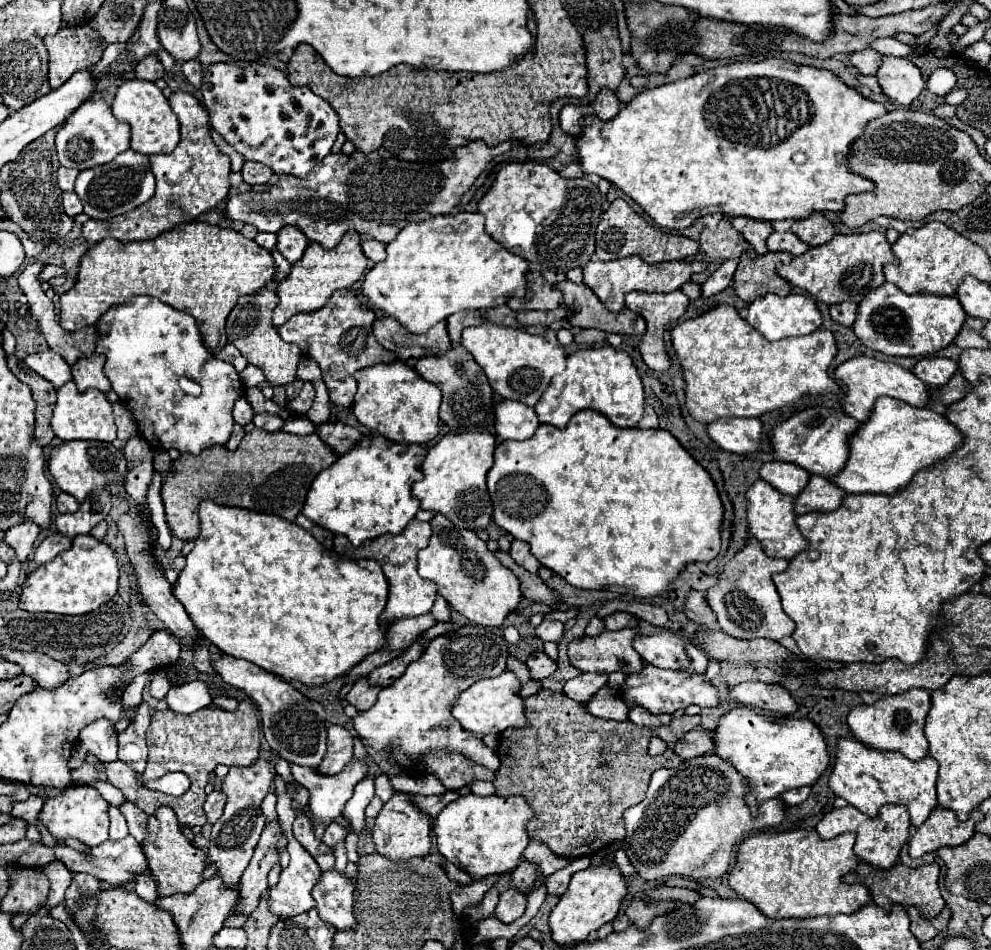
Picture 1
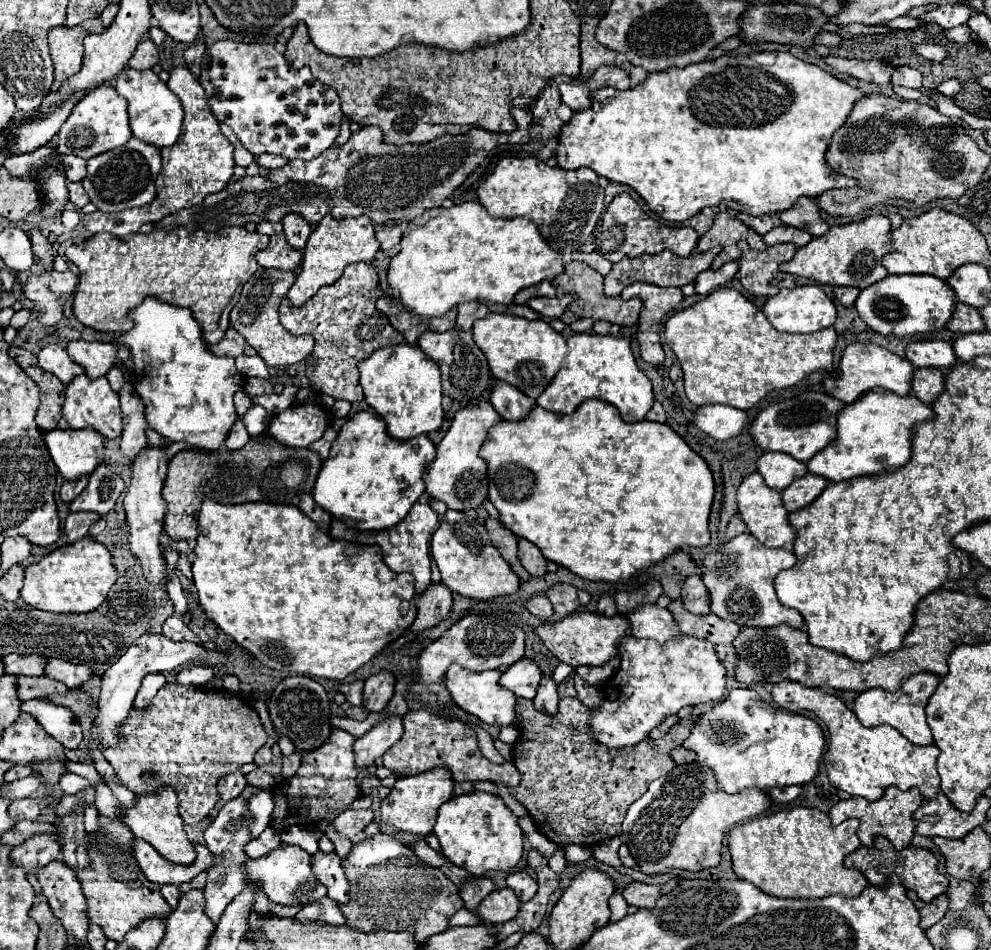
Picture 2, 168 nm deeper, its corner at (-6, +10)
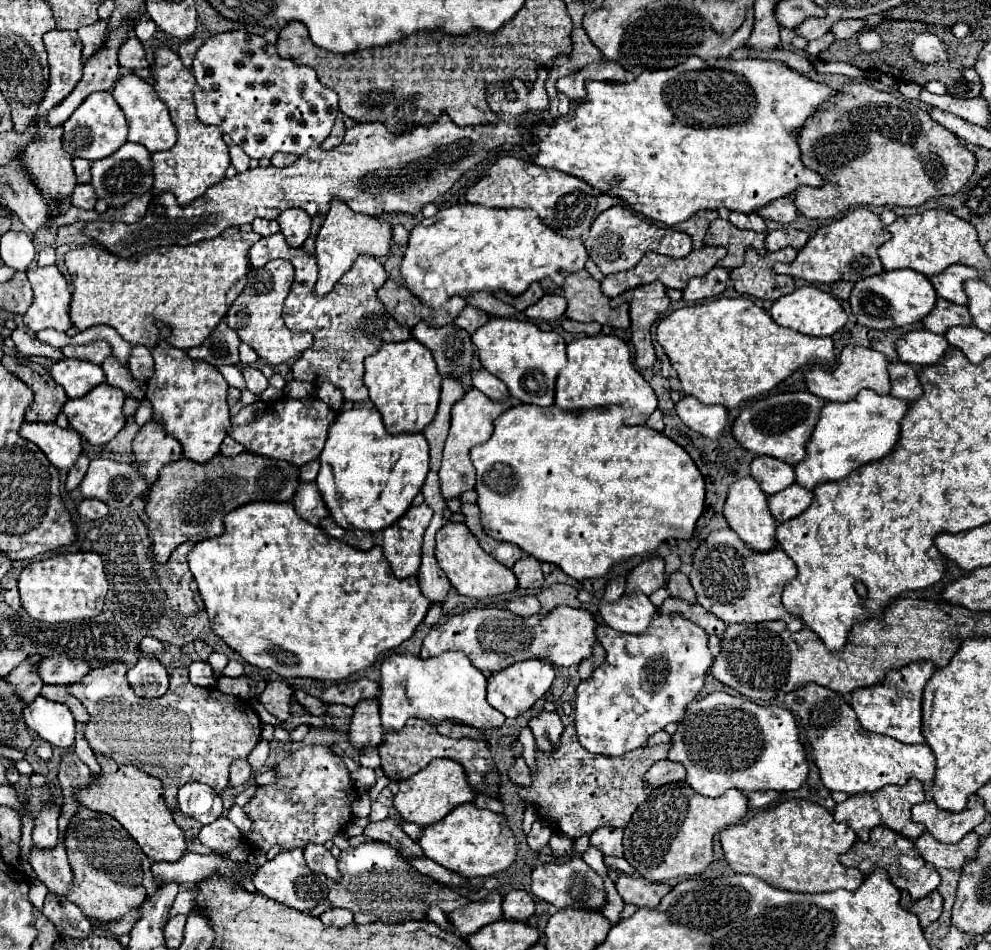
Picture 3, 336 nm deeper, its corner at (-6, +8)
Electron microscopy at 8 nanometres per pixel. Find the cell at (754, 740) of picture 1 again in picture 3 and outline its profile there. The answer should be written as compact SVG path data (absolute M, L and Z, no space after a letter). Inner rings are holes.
M710 693L704 699L698 699L688 705L684 719L680 721L676 733L672 735L672 749L668 759L680 761L686 767L686 781L706 797L720 797L728 789L756 791L756 789L774 789L774 791L794 791L800 789L808 777L806 749L800 739L800 731L794 715L788 709L778 705L758 705L752 701L742 701L742 697L730 693Z

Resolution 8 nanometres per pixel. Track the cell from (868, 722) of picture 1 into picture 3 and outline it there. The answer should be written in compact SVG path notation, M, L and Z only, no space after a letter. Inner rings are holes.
M916 661L916 663L906 665L900 671L888 671L888 675L886 675L886 679L890 679L888 683L880 683L880 685L874 685L874 687L854 691L850 705L856 711L856 717L858 717L860 725L868 731L894 737L894 739L898 739L902 743L908 743L908 745L924 743L922 691L924 691L924 687L926 687L926 683L928 683L928 679L934 671L936 671L936 667L930 661L926 661L926 663Z

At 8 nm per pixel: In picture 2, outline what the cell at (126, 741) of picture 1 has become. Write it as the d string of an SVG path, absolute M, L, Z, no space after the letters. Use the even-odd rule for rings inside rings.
M148 673L144 679L142 679L142 685L136 693L136 699L134 699L134 707L136 709L144 709L144 705L148 705L148 701L158 693L160 687L166 685L166 677L162 673Z

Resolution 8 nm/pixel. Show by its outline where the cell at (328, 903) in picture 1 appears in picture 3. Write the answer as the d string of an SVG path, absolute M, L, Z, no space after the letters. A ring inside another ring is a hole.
M306 845L304 847L304 859L306 859L306 865L316 871L316 873L322 873L326 875L328 879L334 879L334 881L340 881L340 871L338 871L338 865L336 865L336 859L332 857L332 853L324 847L324 845Z

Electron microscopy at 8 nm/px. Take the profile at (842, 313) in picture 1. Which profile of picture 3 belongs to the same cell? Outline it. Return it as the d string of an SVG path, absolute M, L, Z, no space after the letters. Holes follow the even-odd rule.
M836 281L832 283L832 293L838 297L838 299L850 299L850 293L852 293L852 287L854 283L848 283L848 281Z

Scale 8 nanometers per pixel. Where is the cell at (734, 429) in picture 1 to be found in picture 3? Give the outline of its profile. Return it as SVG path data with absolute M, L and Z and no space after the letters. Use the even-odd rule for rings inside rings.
M682 397L676 403L676 413L684 425L702 433L708 439L718 439L728 427L728 409L720 405L704 405L696 397Z

